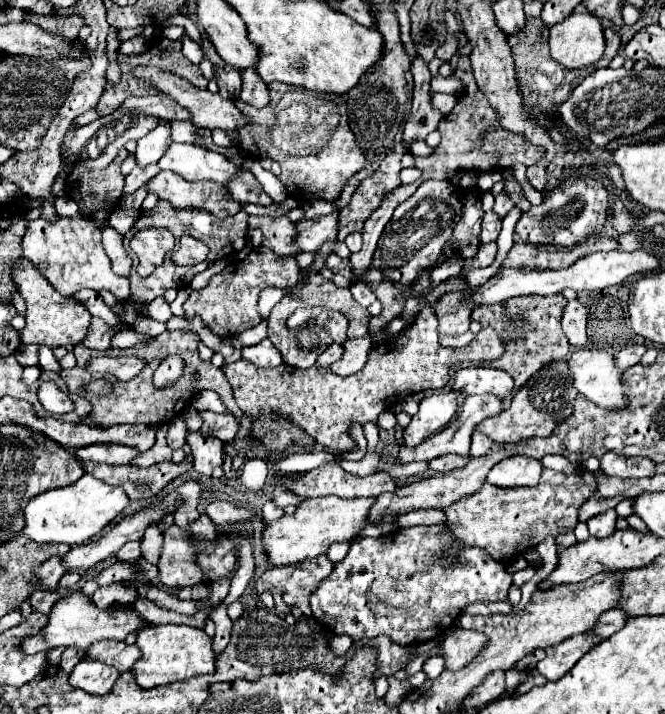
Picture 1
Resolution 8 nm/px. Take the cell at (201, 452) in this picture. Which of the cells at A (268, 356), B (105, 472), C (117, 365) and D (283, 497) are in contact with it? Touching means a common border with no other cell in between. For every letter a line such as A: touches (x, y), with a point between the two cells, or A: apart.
A: apart
B: touches (193, 461)
C: apart
D: apart

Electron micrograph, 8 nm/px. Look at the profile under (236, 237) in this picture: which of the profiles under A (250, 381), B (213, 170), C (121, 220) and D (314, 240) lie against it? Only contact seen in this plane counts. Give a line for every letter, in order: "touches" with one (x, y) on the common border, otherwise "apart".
A: apart
B: apart
C: touches (133, 223)
D: apart

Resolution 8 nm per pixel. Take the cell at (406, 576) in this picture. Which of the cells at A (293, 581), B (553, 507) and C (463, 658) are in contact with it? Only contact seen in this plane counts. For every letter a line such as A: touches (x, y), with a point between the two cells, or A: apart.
A: touches (316, 589)
B: touches (468, 545)
C: touches (445, 634)

